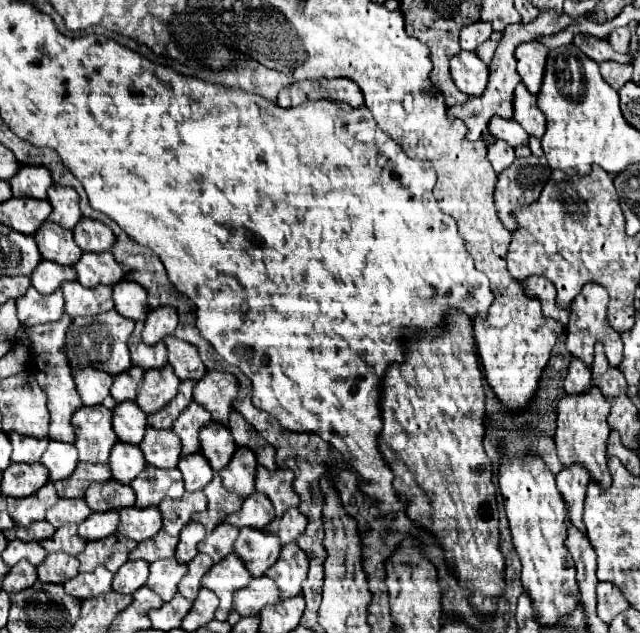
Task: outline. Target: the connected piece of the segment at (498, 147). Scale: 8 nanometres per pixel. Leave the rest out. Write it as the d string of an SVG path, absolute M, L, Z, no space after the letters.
M497 139L493 145L487 147L487 159L491 161L495 173L501 173L507 165L513 163L513 159L515 159L515 149L509 147L505 141Z

